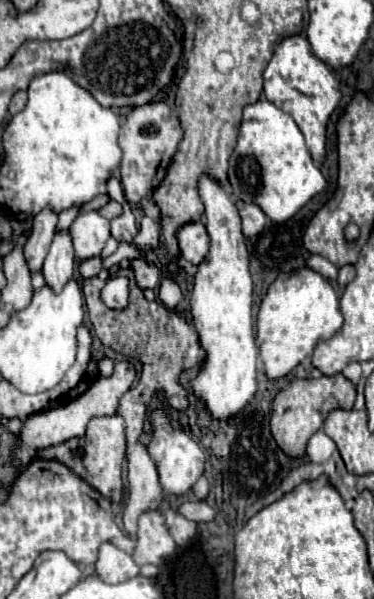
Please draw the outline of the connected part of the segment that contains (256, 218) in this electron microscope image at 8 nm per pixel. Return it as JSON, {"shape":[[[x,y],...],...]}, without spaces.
{"shape":[[[237,201],[237,209],[241,215],[241,223],[243,223],[243,235],[245,237],[253,237],[259,235],[265,227],[265,213],[255,205],[255,203],[241,203]]]}

